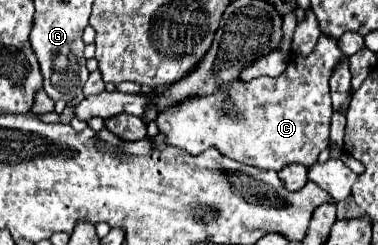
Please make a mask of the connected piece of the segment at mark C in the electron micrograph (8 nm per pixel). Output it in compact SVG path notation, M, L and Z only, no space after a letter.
M322 35L310 55L290 59L284 75L236 81L218 87L208 97L190 97L160 113L156 121L158 129L170 145L192 155L216 147L226 157L258 169L282 171L282 167L292 163L310 167L316 163L320 151L330 145L332 103L328 79L340 57L342 51L336 39Z

